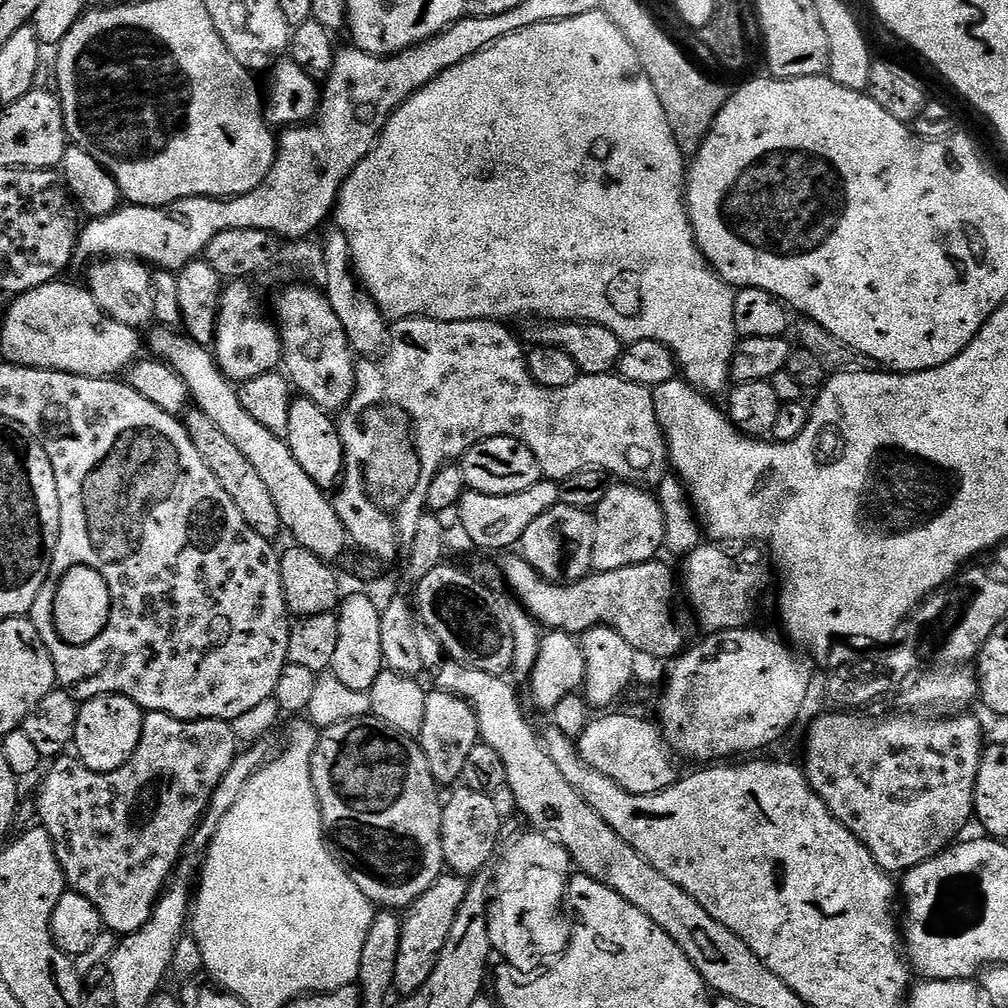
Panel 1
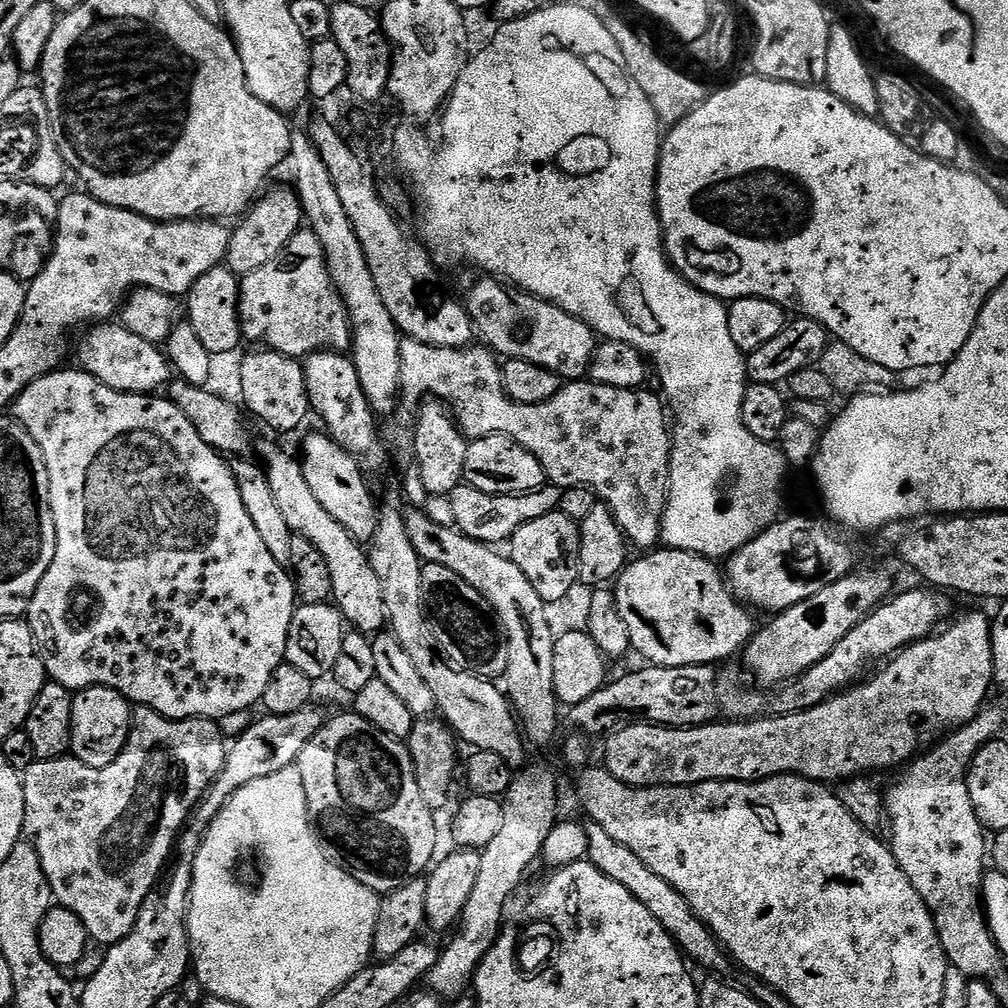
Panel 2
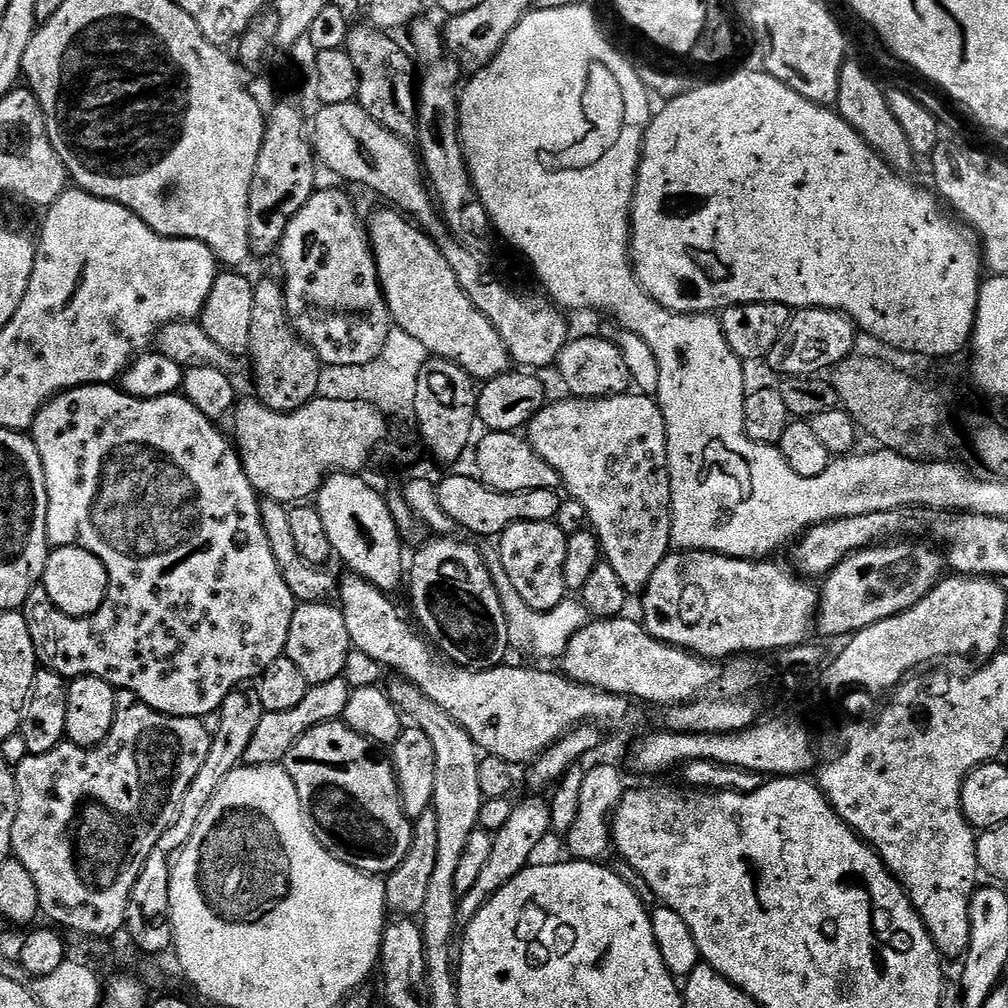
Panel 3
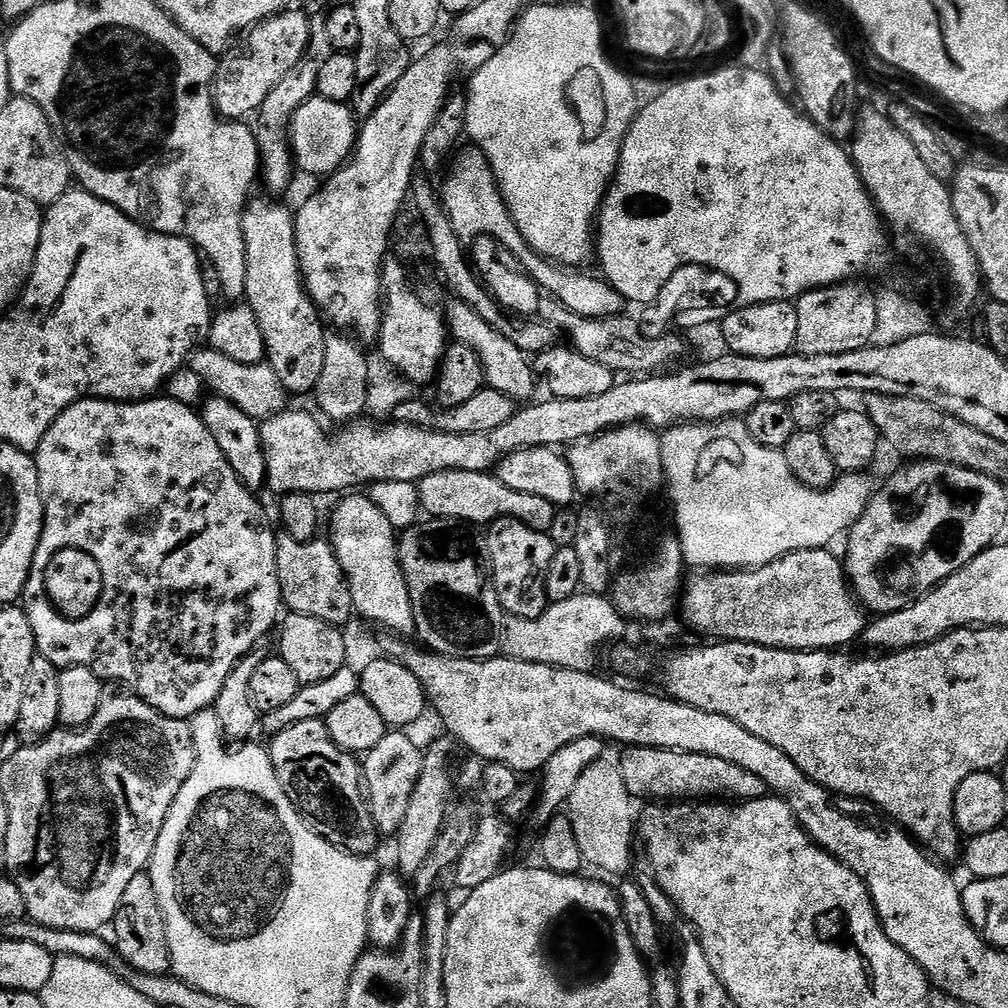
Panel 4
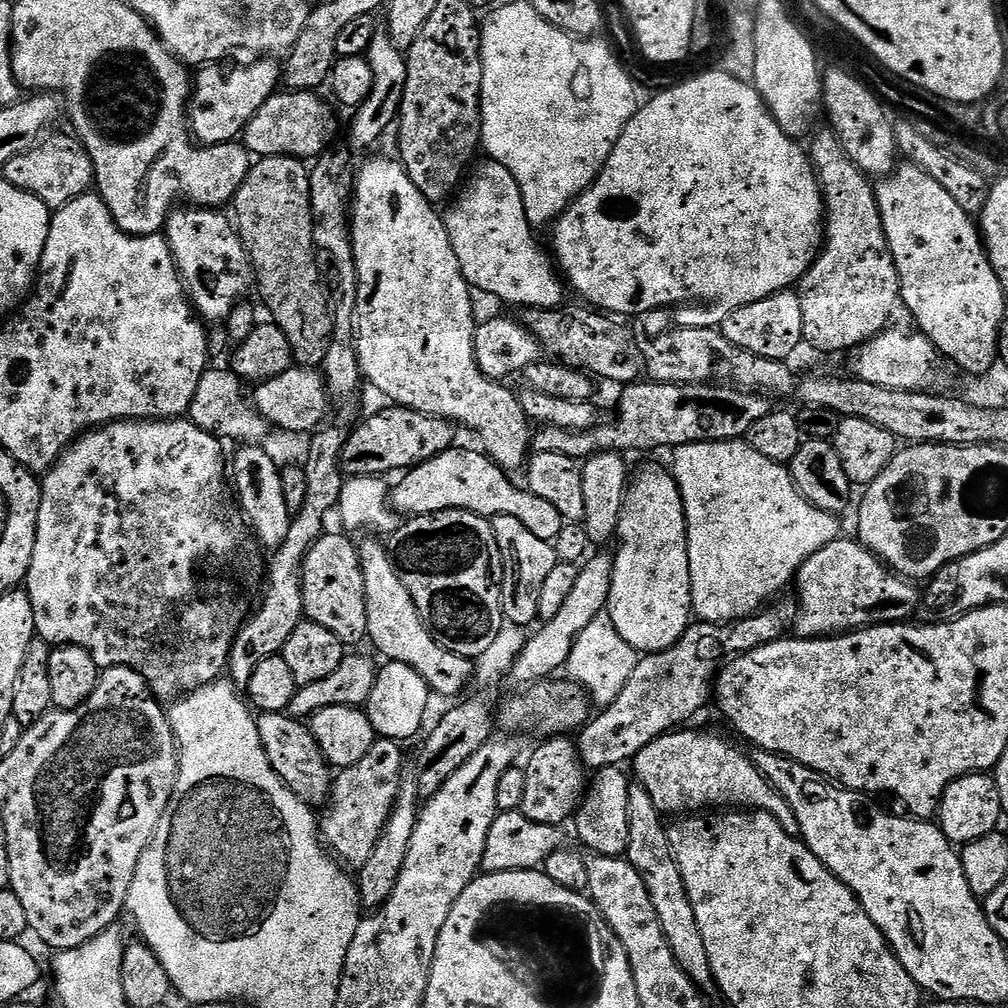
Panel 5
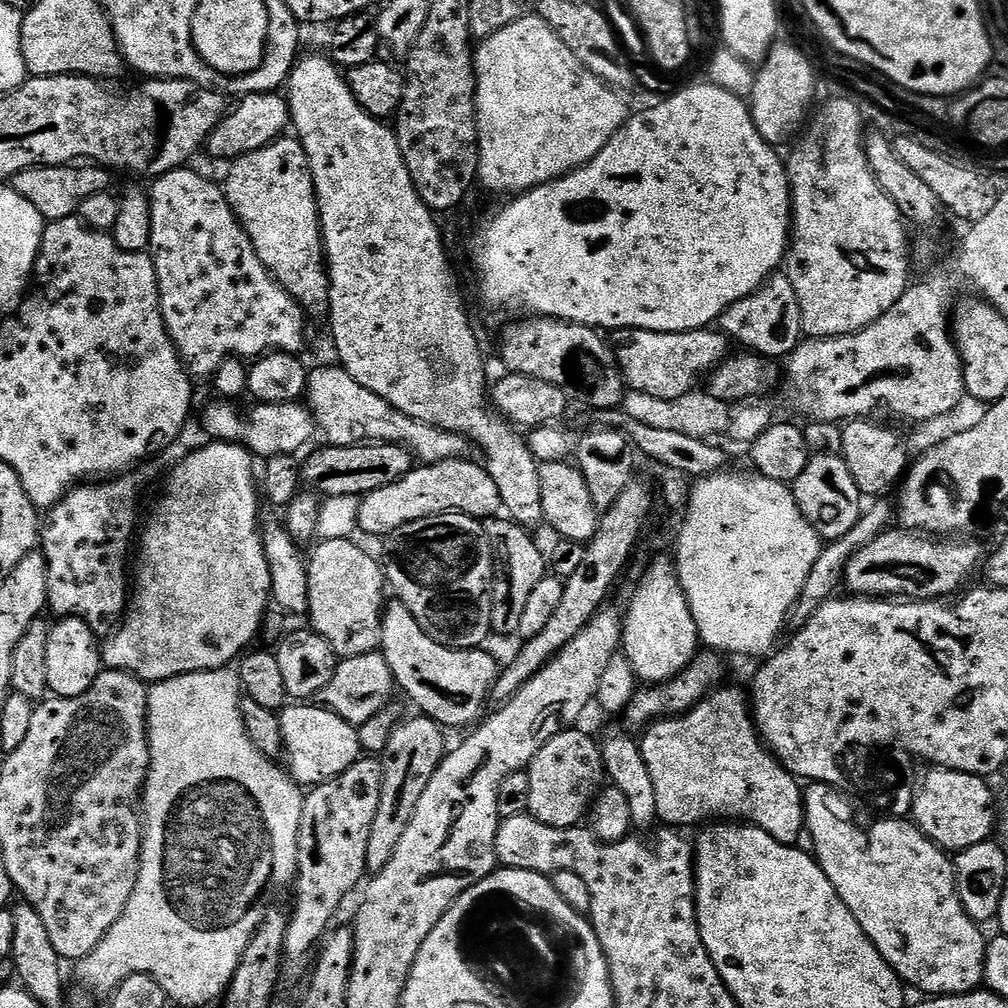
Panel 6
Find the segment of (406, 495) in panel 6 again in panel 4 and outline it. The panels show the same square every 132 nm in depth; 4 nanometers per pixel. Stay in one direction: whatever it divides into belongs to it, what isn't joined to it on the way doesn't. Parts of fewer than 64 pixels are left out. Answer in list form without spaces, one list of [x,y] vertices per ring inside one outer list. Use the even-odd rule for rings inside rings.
[[[446,470],[442,474],[430,474],[419,485],[420,506],[429,517],[438,520],[459,520],[473,526],[487,526],[493,520],[509,516],[521,520],[539,532],[550,530],[558,511],[556,505],[538,498],[538,494],[522,494],[522,490],[510,490],[492,472],[467,472],[466,470]]]

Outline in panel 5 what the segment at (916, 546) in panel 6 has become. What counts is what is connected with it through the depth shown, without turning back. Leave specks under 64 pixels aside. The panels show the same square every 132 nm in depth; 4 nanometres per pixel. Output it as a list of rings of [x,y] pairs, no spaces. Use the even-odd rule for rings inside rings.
[[[838,538],[814,554],[796,571],[796,623],[794,632],[800,638],[835,636],[857,628],[870,628],[874,624],[899,624],[908,622],[917,615],[922,603],[922,592],[911,580],[905,580],[892,571],[884,561],[879,560],[859,539]]]

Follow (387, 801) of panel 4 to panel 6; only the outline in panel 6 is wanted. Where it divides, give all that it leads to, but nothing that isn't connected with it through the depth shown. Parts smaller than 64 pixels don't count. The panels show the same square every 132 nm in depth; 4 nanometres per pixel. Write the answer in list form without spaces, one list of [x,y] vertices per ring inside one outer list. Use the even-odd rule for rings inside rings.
[[[361,758],[333,780],[315,785],[305,795],[294,877],[296,905],[290,908],[284,939],[285,957],[304,956],[312,947],[315,949],[329,931],[331,920],[343,906],[344,899],[356,887],[361,887],[368,872],[366,849],[370,842],[370,826],[374,826],[374,817],[378,814],[378,798],[382,798],[383,773],[379,759]]]

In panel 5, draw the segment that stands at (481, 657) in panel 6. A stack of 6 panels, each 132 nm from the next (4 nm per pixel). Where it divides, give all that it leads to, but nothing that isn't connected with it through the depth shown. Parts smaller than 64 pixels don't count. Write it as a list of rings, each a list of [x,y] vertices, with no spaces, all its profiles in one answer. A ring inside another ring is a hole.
[[[368,540],[359,545],[362,578],[366,586],[366,616],[368,618],[367,639],[384,655],[385,661],[397,660],[422,674],[429,689],[440,696],[456,696],[474,680],[474,664],[469,657],[456,656],[450,650],[438,646],[430,634],[424,619],[410,598],[410,590],[402,582],[396,564],[383,543]]]

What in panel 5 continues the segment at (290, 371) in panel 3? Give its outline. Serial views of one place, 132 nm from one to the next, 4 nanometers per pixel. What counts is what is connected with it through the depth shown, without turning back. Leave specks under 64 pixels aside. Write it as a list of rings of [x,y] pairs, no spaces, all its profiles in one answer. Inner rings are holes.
[[[266,156],[257,159],[251,165],[246,174],[246,178],[242,182],[242,186],[236,192],[234,207],[236,207],[236,216],[234,215],[234,223],[236,233],[242,238],[244,249],[248,255],[248,261],[252,263],[252,271],[254,273],[254,284],[258,289],[260,287],[260,296],[264,299],[264,304],[268,307],[271,323],[277,324],[282,330],[282,334],[286,334],[286,342],[290,342],[290,350],[292,351],[292,359],[299,367],[319,369],[323,365],[326,358],[326,350],[330,350],[330,342],[334,334],[334,322],[336,321],[332,301],[330,299],[329,285],[325,284],[323,278],[320,277],[320,267],[316,265],[316,247],[314,246],[314,238],[312,237],[312,207],[310,206],[310,178],[308,173],[309,165],[303,160],[297,160],[294,156]]]

